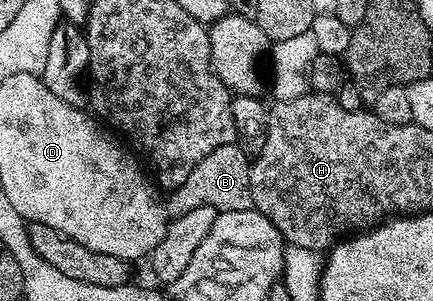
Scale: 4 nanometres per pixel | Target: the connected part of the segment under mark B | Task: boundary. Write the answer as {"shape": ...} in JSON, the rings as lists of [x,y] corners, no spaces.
{"shape":[[[238,143],[221,146],[213,150],[213,154],[201,158],[201,162],[193,166],[193,174],[189,174],[181,186],[170,189],[168,196],[171,197],[166,197],[165,207],[171,218],[189,214],[189,210],[197,210],[197,206],[213,206],[216,213],[252,207],[251,160]]]}

